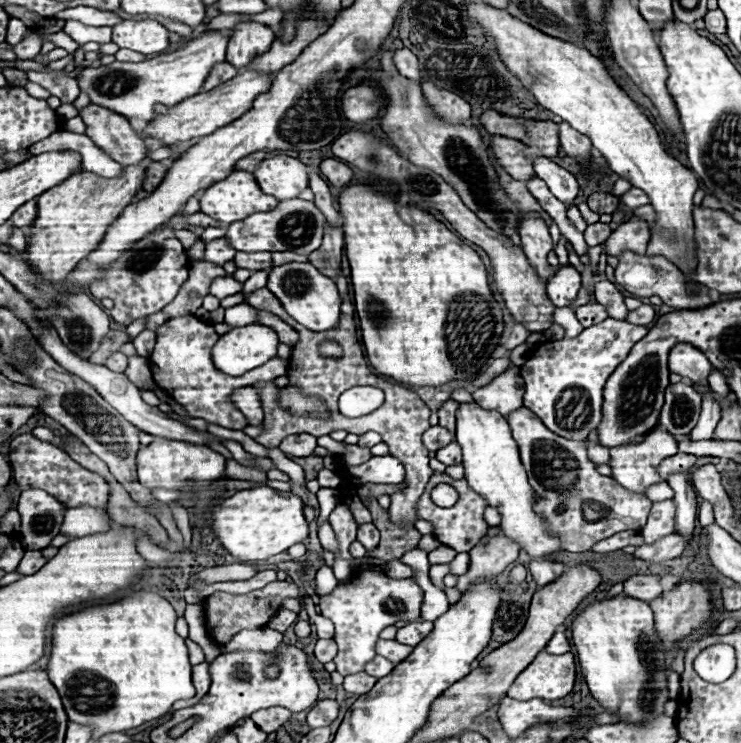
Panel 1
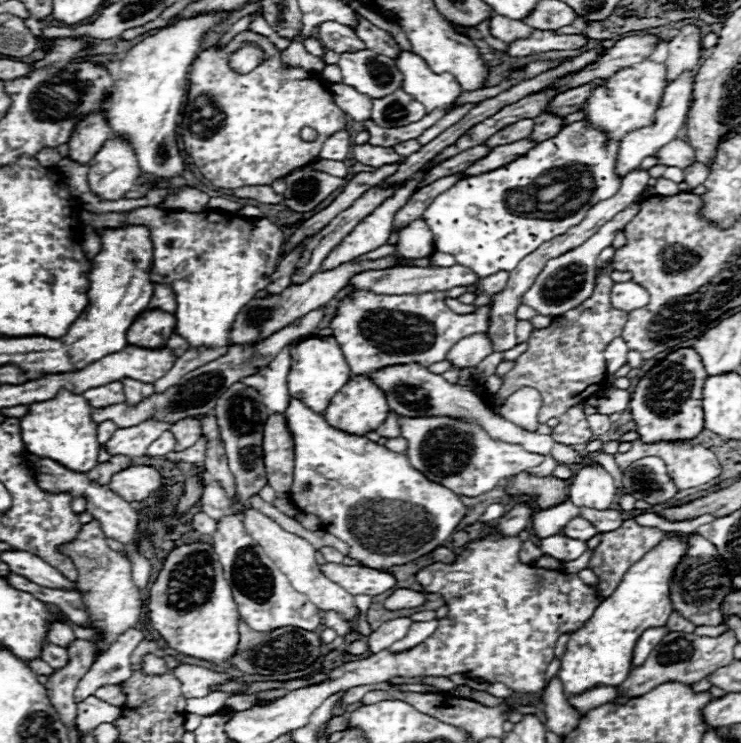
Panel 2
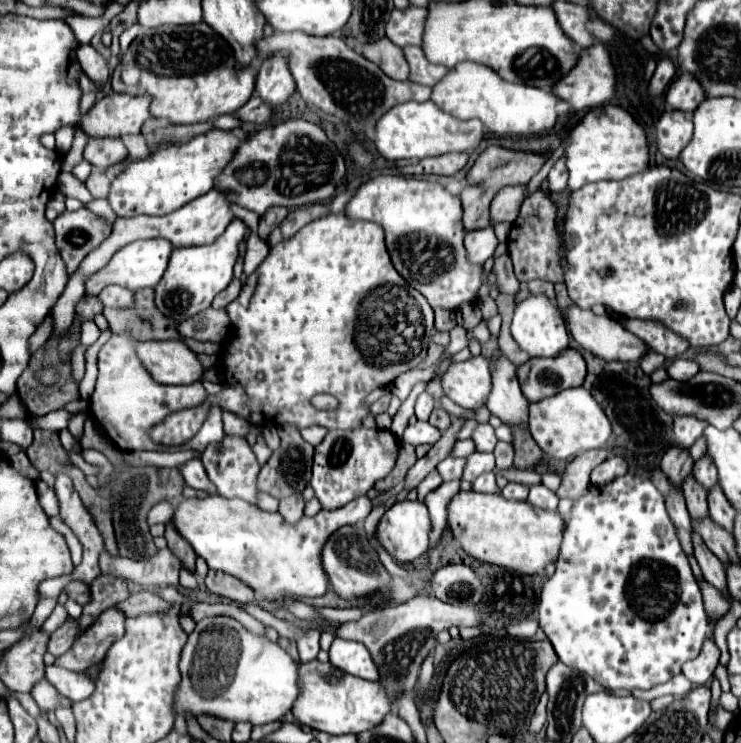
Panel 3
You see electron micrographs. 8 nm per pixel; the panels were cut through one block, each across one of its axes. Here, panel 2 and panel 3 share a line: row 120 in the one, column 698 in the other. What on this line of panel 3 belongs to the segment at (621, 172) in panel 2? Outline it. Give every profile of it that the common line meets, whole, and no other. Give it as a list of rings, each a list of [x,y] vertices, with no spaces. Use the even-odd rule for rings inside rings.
[[[706,638],[704,644],[702,644],[702,650],[700,650],[700,654],[698,654],[698,658],[686,662],[686,664],[682,666],[682,674],[684,674],[694,686],[706,684],[706,682],[712,678],[712,674],[714,674],[714,670],[716,670],[716,666],[718,666],[718,658],[720,658],[720,650],[718,650],[714,638]]]

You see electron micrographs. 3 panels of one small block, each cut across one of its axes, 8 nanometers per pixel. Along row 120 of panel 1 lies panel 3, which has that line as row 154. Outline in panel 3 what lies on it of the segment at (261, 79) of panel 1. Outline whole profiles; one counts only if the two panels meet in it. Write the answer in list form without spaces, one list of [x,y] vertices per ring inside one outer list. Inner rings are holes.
[[[210,130],[206,134],[194,136],[186,144],[168,146],[156,150],[144,160],[130,162],[120,174],[116,174],[110,182],[108,202],[116,216],[128,218],[136,214],[150,214],[150,216],[164,216],[170,214],[190,200],[206,194],[214,186],[214,178],[224,170],[224,166],[232,160],[232,152],[244,138],[248,136],[246,130]]]

